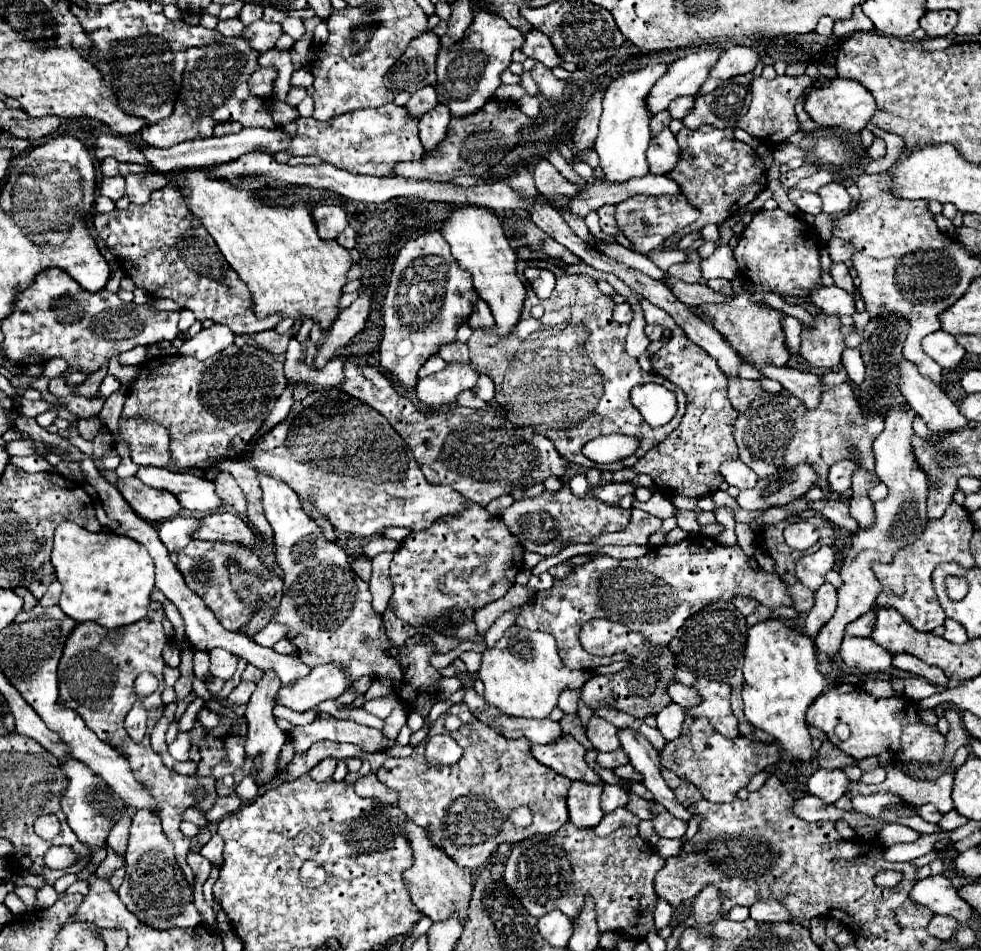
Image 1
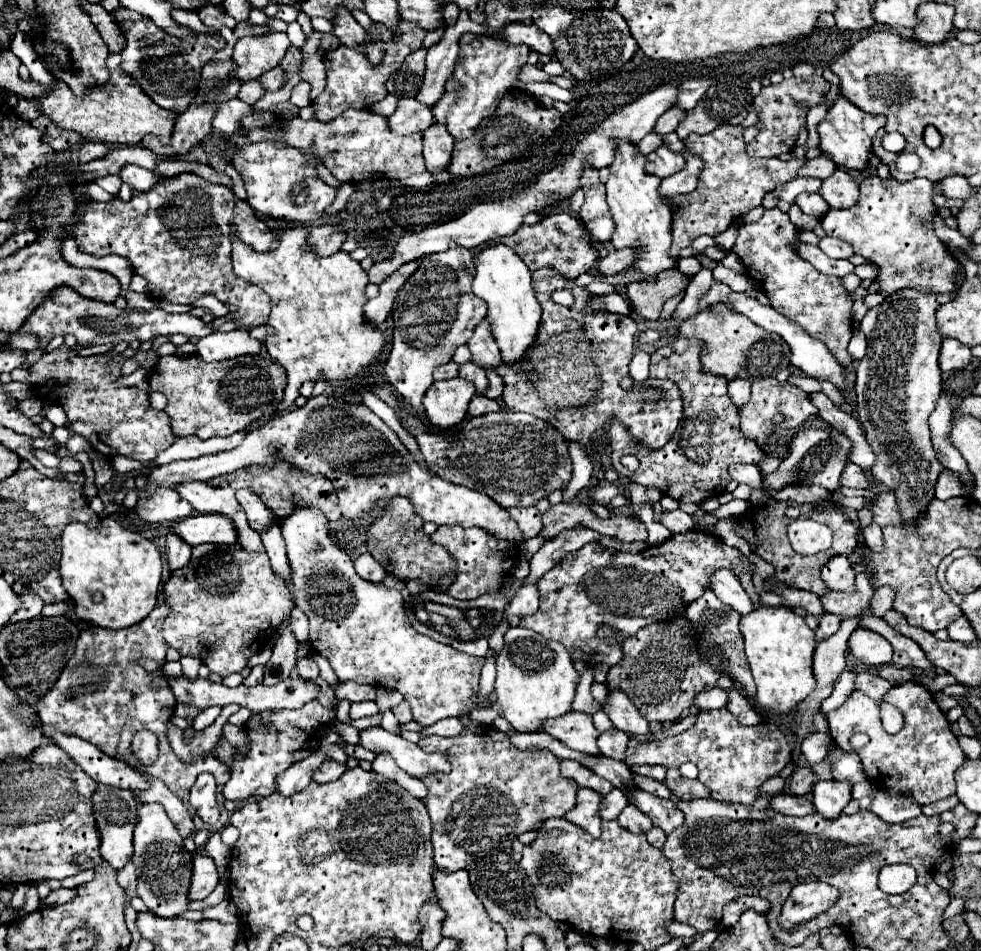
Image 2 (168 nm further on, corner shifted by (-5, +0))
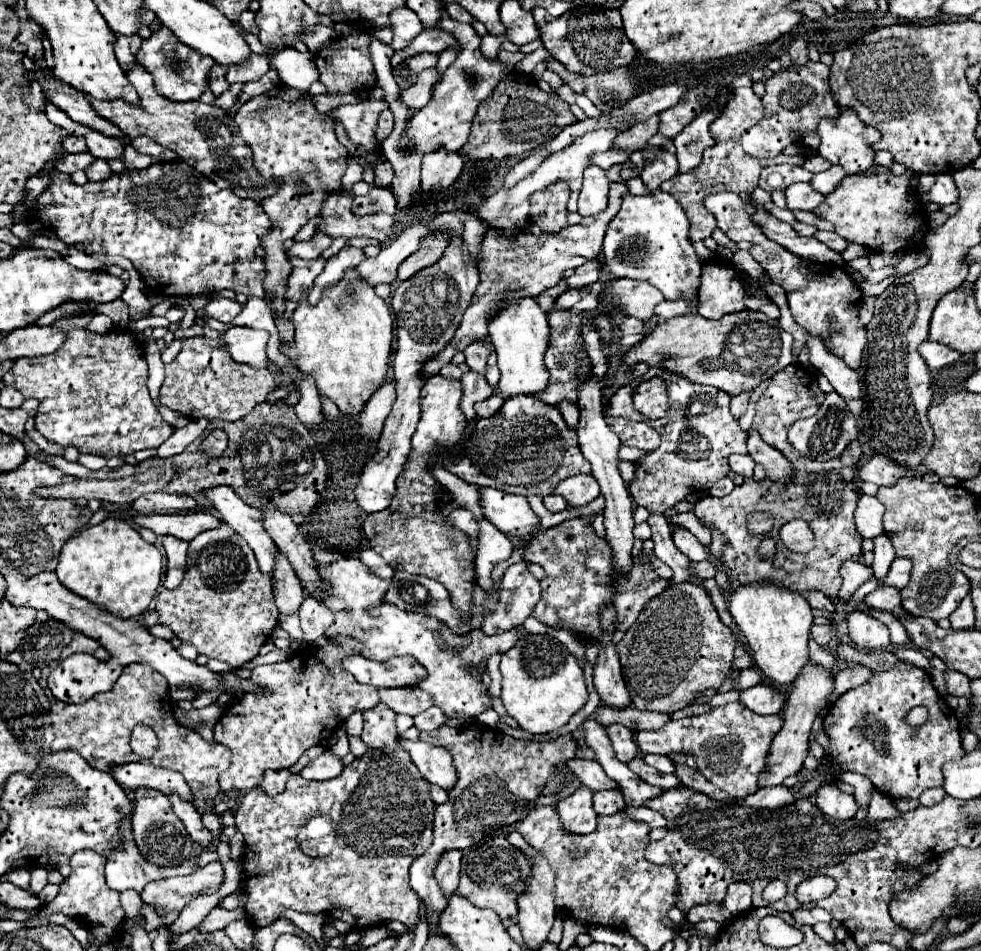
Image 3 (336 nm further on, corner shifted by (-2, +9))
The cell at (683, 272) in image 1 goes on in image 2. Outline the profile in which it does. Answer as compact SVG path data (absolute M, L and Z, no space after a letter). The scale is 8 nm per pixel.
M667 270L659 276L639 278L627 284L627 298L631 308L645 320L657 320L661 314L663 304L683 292L689 284L689 278L683 276L679 270Z

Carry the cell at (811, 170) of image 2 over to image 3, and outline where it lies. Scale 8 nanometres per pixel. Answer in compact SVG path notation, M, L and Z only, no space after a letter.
M812 155L812 157L806 157L806 161L804 161L802 167L808 169L810 173L822 173L822 171L830 169L830 161L826 161L826 159L820 157L820 155Z

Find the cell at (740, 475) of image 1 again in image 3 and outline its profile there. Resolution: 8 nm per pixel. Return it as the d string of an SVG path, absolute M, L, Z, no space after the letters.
M730 455L728 457L730 461L730 469L742 477L752 477L752 471L754 471L754 461L750 455Z

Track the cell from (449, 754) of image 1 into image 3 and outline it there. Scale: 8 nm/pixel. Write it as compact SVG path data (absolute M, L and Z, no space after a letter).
M398 737L400 747L404 747L410 753L412 763L418 767L422 777L442 789L450 789L456 781L452 757L446 749L438 745L430 745L424 741L408 741Z

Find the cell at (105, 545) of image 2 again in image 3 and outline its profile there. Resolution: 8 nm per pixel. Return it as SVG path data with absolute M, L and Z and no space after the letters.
M104 519L70 537L60 551L56 575L64 587L100 609L122 617L140 617L152 603L162 575L162 553L146 543L126 521Z

